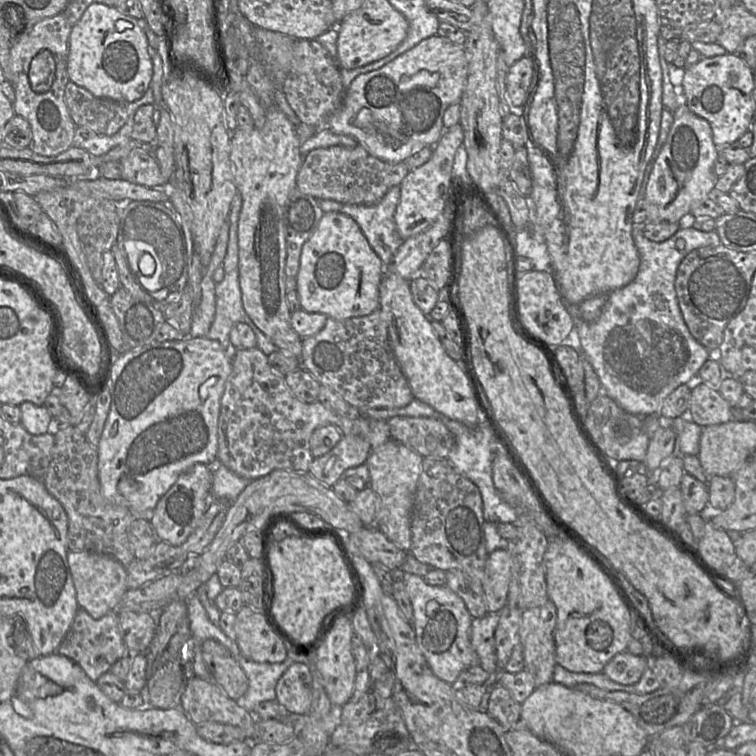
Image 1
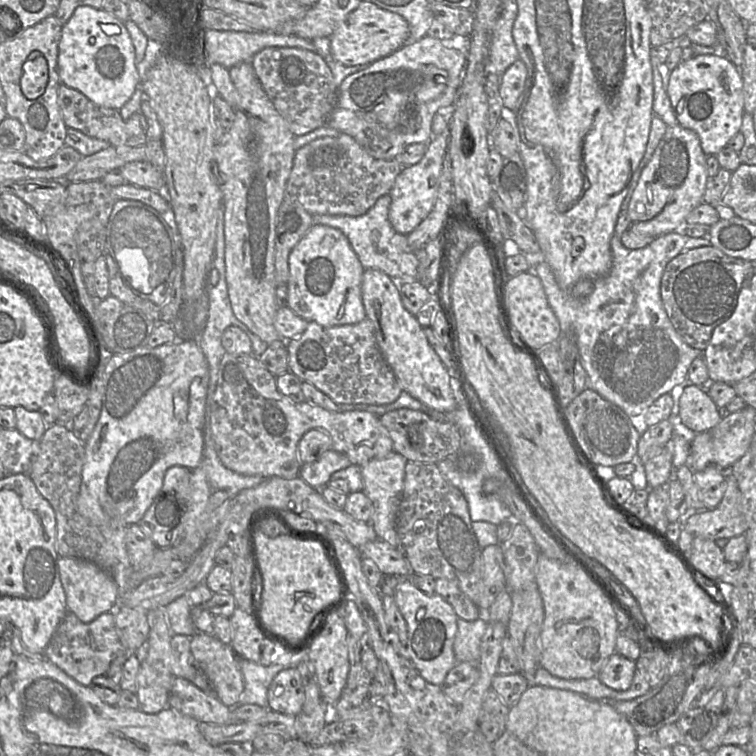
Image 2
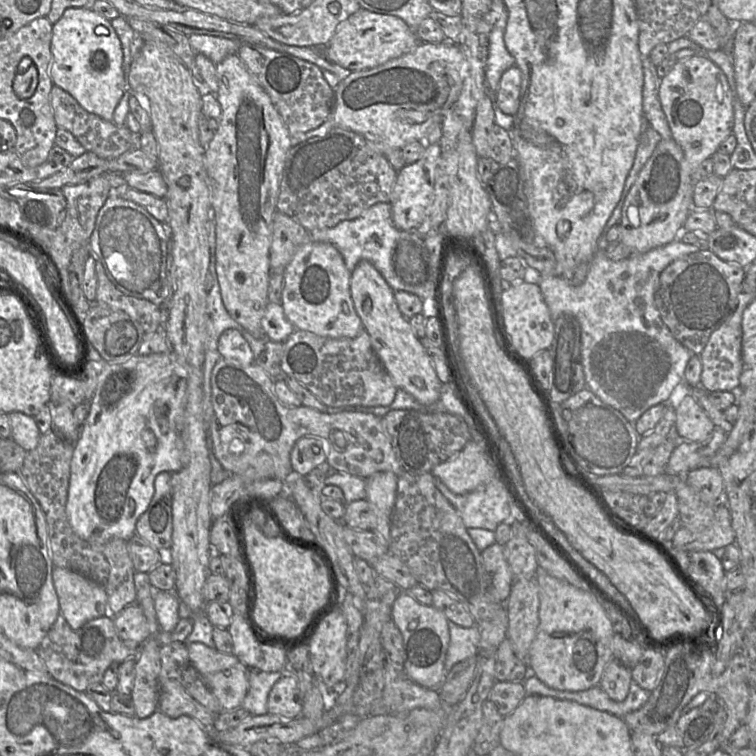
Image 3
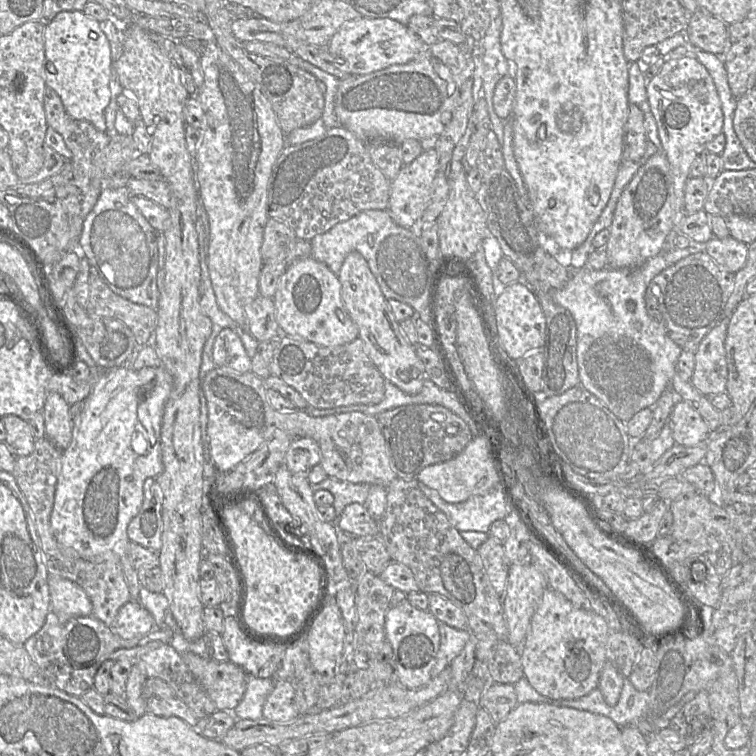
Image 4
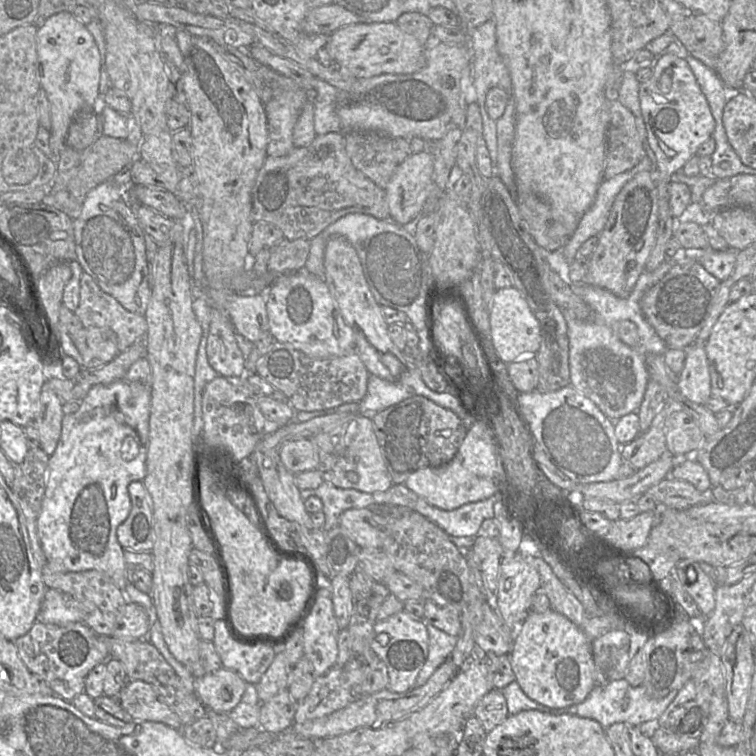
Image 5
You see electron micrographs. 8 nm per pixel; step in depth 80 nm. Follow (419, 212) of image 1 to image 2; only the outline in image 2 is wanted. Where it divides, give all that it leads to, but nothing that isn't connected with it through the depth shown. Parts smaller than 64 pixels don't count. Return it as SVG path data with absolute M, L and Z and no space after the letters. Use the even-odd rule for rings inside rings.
M449 129L439 136L433 136L427 143L428 148L421 161L413 166L403 167L396 178L389 193L392 199L389 220L398 233L406 236L412 233L432 210L440 185L440 175L449 145L449 138Z

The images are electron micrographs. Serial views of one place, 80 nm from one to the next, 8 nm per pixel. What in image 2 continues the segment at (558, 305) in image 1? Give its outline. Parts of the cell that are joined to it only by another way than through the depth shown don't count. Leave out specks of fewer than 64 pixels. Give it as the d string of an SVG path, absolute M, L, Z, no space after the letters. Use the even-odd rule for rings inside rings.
M525 272L509 278L504 285L504 299L511 329L518 334L523 343L540 350L558 340L561 335L560 323L538 276Z

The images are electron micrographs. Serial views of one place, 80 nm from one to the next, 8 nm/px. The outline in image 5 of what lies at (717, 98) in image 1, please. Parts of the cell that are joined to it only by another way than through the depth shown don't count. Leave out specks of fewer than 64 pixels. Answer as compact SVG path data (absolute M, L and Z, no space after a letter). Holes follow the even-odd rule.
M660 54L657 58L657 62L655 64L652 76L645 83L640 84L639 101L640 101L640 109L642 113L642 118L645 122L646 130L647 130L646 151L650 150L653 153L654 168L658 169L662 175L677 176L681 172L681 169L685 165L685 163L692 156L695 155L700 145L708 141L710 138L712 138L712 135L716 126L716 122L711 113L707 99L705 95L703 94L687 60L683 58L679 58L678 56L675 56L673 54Z

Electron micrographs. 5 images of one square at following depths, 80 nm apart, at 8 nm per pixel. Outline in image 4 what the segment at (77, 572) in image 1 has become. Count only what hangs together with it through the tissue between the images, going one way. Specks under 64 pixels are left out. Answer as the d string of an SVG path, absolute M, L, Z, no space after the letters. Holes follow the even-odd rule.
M49 575L51 612L62 622L77 617L91 616L92 604L85 591L76 583Z

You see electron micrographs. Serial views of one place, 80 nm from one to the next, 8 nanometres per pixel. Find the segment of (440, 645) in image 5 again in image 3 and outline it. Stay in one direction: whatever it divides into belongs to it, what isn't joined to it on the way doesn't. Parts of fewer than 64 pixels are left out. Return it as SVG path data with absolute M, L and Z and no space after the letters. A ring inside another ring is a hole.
M448 623L449 645L446 653L444 668L446 673L457 663L475 657L480 640L479 626L469 628Z

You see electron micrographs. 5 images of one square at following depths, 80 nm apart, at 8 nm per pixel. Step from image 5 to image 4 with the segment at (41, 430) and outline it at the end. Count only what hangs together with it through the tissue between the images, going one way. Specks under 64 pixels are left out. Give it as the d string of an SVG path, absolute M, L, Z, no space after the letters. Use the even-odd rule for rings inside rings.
M47 393L42 409L45 437L60 450L69 446L73 436L74 421L69 408L70 405L58 393Z

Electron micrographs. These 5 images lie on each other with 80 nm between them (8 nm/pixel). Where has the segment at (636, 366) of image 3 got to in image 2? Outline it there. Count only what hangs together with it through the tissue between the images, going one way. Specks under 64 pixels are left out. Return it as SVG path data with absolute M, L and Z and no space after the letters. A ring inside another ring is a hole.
M678 232L657 237L644 248L626 249L620 236L611 240L612 266L609 272L593 281L593 291L585 299L574 298L559 285L551 266L547 262L537 265L536 276L542 282L549 304L556 315L561 333L572 331L577 340L582 365L590 381L590 388L607 401L622 409L628 417L645 414L648 408L662 395L687 379L693 360L702 353L690 347L676 332L663 307L660 285L667 264L677 256L692 249L711 246L709 233L692 238Z

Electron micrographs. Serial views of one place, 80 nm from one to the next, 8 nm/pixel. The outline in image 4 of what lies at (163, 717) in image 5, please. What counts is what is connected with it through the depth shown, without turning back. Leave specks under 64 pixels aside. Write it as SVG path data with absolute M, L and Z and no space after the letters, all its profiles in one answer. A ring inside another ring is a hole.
M148 678L142 688L147 713L160 717L178 717L195 727L199 721L173 688L159 678Z

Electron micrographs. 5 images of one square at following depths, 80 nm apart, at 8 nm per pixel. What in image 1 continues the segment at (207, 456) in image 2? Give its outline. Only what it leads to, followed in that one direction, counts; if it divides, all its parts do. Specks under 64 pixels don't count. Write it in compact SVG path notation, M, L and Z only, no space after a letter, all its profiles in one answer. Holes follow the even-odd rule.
M218 460L212 465L212 499L234 502L238 495L248 486L251 480L241 477Z

